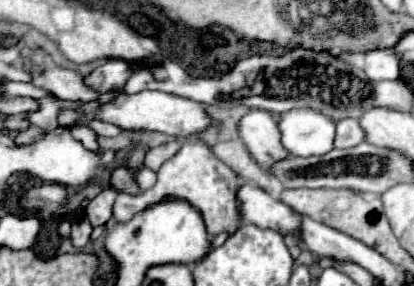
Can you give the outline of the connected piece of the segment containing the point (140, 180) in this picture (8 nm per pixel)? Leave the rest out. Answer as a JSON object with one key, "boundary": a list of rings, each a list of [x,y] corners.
{"boundary":[[[143,167],[143,169],[139,171],[139,175],[137,175],[137,187],[141,187],[141,191],[147,191],[149,187],[153,187],[155,179],[157,179],[157,175],[155,175],[151,169]]]}

